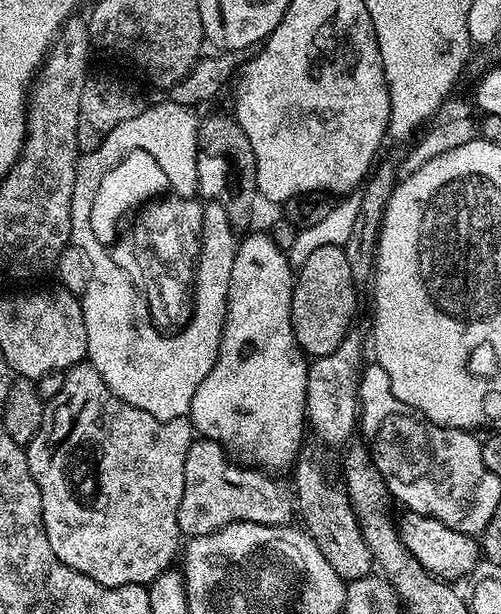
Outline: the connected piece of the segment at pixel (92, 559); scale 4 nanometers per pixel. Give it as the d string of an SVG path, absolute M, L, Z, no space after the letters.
M87 362L75 364L64 372L62 390L45 407L42 426L38 434L26 446L30 474L42 494L42 522L46 530L46 538L50 542L50 550L66 566L78 570L78 574L86 574L86 578L94 578L102 586L130 586L143 584L148 586L164 572L173 567L172 559L177 559L182 548L182 537L178 526L178 506L182 503L182 486L186 474L186 450L190 450L194 439L194 429L187 419L159 420L154 414L146 414L146 410L138 410L126 402L119 400L102 382L102 374L94 370L94 366Z

